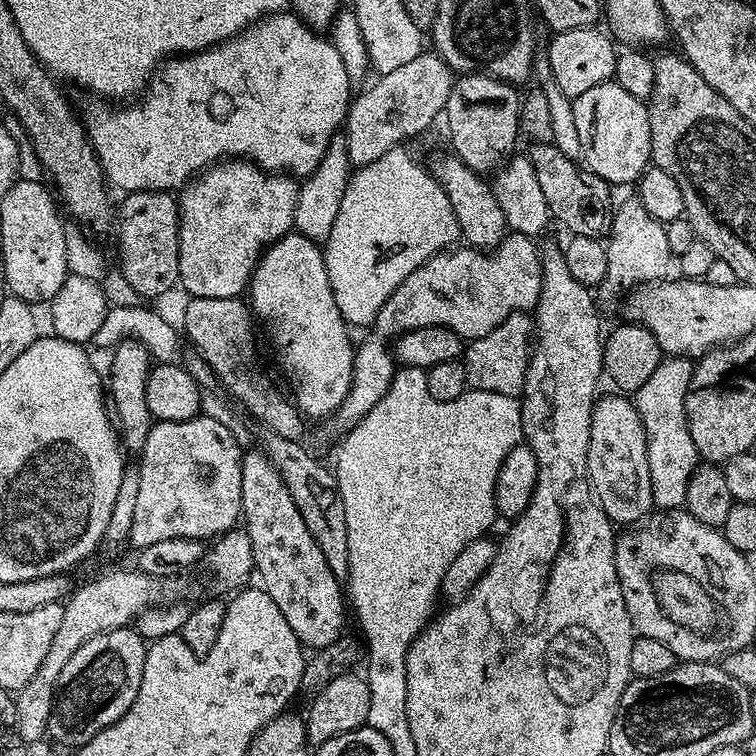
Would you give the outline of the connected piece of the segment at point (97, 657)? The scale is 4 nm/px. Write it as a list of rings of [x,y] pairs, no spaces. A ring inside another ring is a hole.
[[[131,627],[100,632],[82,642],[82,646],[74,650],[70,662],[66,662],[62,674],[58,674],[56,701],[50,714],[47,735],[53,736],[51,739],[57,745],[65,744],[69,750],[75,750],[122,719],[138,694],[145,651],[144,637]]]

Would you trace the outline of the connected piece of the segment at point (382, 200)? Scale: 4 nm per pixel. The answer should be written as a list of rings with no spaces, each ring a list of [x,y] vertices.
[[[404,151],[387,152],[378,162],[357,167],[351,173],[338,216],[334,219],[329,236],[322,242],[330,290],[334,294],[334,302],[338,302],[344,323],[349,326],[375,325],[376,315],[394,290],[398,290],[398,286],[402,286],[402,282],[406,282],[406,278],[410,278],[410,274],[414,274],[414,270],[418,270],[418,266],[425,264],[431,256],[451,249],[460,236],[450,198],[446,198],[431,171]]]

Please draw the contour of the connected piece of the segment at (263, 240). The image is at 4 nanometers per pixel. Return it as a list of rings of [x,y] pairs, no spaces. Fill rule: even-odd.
[[[228,158],[217,162],[185,184],[178,196],[181,289],[184,288],[193,299],[241,297],[242,290],[249,287],[252,272],[264,249],[293,231],[297,193],[297,181],[291,175],[269,174],[247,158]]]

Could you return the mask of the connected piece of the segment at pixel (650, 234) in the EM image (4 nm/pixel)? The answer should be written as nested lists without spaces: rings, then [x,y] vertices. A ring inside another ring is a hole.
[[[632,198],[621,208],[619,205],[612,217],[612,230],[606,237],[606,274],[598,285],[599,299],[616,300],[641,286],[663,281],[671,264],[673,267],[674,257],[670,242],[666,242],[665,221],[655,220],[638,198]]]

